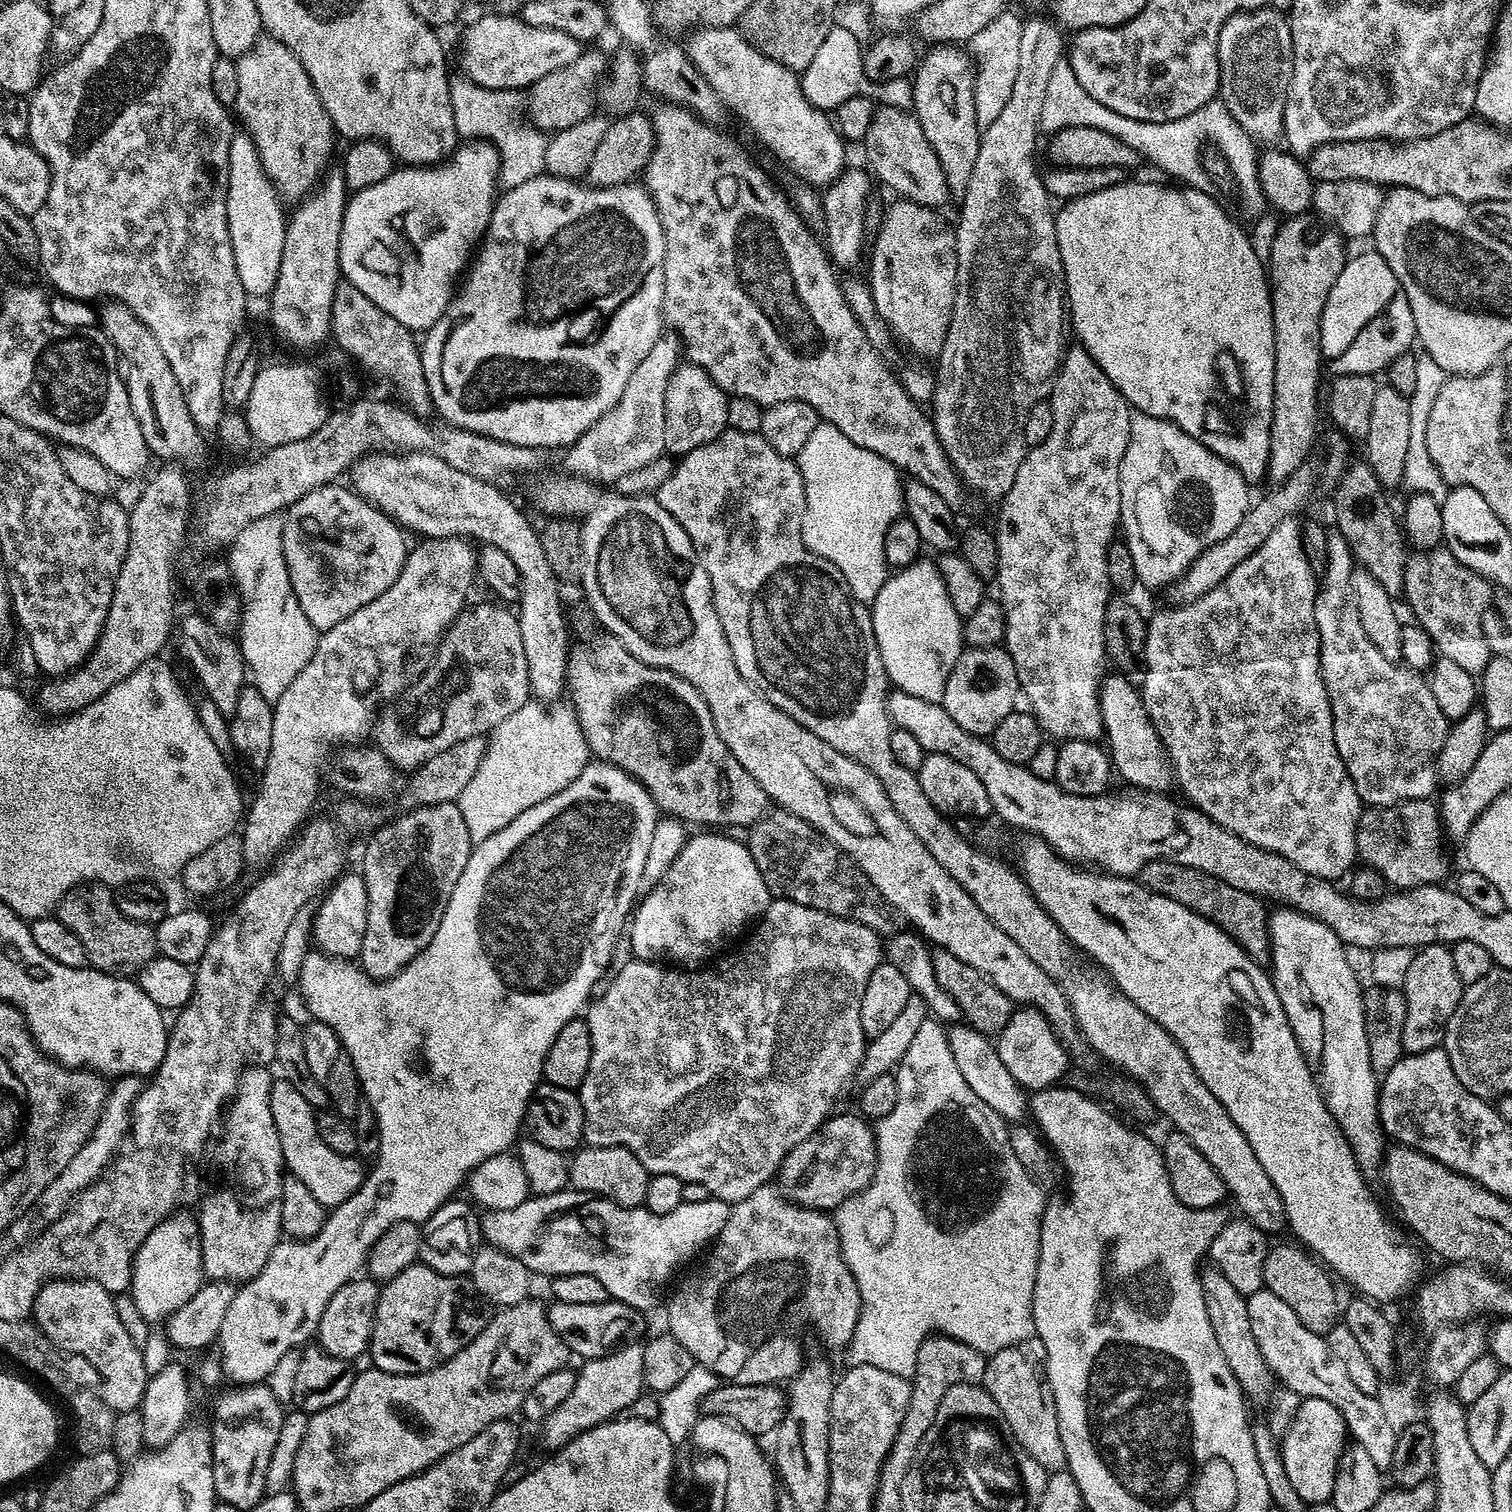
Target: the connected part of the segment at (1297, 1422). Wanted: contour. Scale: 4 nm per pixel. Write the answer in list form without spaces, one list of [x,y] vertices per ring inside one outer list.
[[[1306,1397],[1301,1399],[1297,1414],[1290,1423],[1289,1429],[1279,1441],[1282,1462],[1286,1468],[1286,1478],[1290,1478],[1294,1490],[1298,1490],[1298,1498],[1302,1498],[1309,1506],[1315,1504],[1327,1505],[1332,1499],[1334,1490],[1334,1478],[1338,1470],[1340,1455],[1346,1447],[1346,1429],[1342,1414],[1330,1402],[1322,1401],[1321,1398]]]

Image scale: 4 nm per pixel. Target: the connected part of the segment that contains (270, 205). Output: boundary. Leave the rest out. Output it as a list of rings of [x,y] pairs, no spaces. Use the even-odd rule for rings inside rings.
[[[240,130],[230,142],[230,170],[228,171],[228,189],[226,190],[226,222],[230,226],[230,247],[234,250],[234,266],[238,268],[238,278],[242,282],[242,290],[250,298],[256,296],[271,297],[274,286],[278,282],[278,274],[282,266],[282,246],[286,242],[286,208],[282,197],[272,184],[272,179],[262,166],[262,158],[258,158],[258,150],[247,132]]]

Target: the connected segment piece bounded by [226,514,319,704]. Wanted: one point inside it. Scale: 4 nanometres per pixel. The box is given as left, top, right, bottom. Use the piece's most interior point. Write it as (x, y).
(277, 639)

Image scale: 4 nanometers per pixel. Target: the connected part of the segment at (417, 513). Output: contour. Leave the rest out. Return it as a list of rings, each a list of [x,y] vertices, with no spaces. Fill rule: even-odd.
[[[405,452],[403,454],[369,454],[353,464],[350,469],[351,487],[361,498],[373,504],[395,520],[401,528],[409,533],[417,532],[417,537],[431,538],[436,532],[449,532],[452,536],[467,538],[481,545],[498,546],[518,566],[520,575],[520,598],[518,601],[518,619],[522,630],[522,650],[526,650],[526,666],[528,667],[528,687],[537,701],[549,702],[563,697],[568,679],[568,620],[564,617],[564,608],[560,605],[560,589],[562,584],[551,570],[549,560],[542,550],[537,525],[532,525],[527,516],[501,489],[494,484],[474,478],[470,474],[462,474],[462,470],[454,470],[450,462],[442,462],[442,458],[433,456],[431,452]]]

